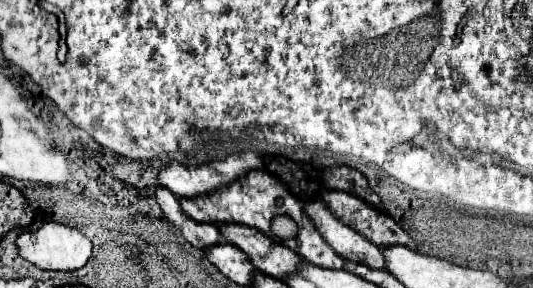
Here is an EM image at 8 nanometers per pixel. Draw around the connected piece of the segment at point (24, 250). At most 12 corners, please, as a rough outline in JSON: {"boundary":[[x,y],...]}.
{"boundary":[[46,222],[16,238],[18,254],[42,270],[82,268],[92,242]]}

